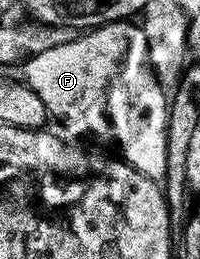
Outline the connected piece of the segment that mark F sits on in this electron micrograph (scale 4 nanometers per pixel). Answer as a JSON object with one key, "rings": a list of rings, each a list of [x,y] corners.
{"rings":[[[130,19],[109,21],[107,25],[99,25],[76,35],[68,43],[25,58],[22,67],[21,80],[32,91],[36,91],[36,95],[40,95],[40,103],[44,103],[47,114],[53,120],[55,117],[67,129],[67,134],[95,137],[106,145],[115,145],[118,148],[117,156],[136,171],[156,182],[165,178],[168,93],[158,82],[154,66],[150,64],[146,32],[141,24]]]}

